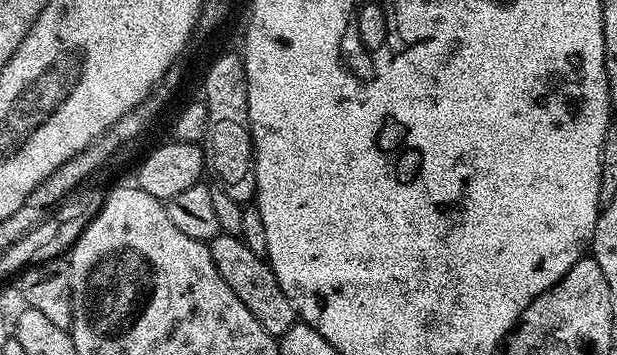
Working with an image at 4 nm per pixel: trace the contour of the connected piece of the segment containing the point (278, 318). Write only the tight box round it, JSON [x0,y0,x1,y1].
[208,232,298,338]

